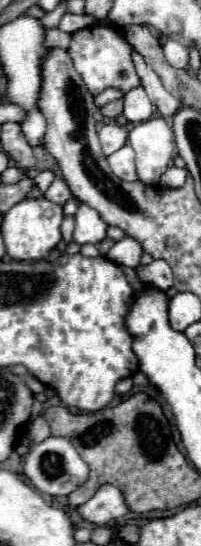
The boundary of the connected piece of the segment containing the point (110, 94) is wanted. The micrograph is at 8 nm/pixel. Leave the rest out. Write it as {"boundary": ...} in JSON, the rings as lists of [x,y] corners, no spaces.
{"boundary":[[[106,88],[104,92],[100,92],[100,94],[94,98],[94,102],[96,102],[96,106],[102,106],[102,104],[106,104],[106,102],[120,100],[122,96],[124,96],[122,90],[118,90],[118,88]]]}

